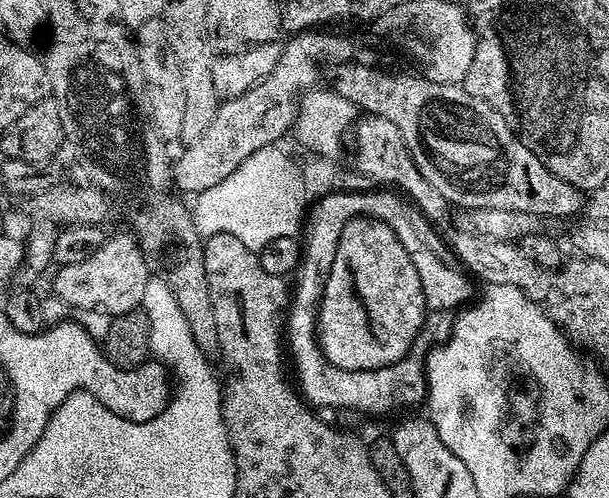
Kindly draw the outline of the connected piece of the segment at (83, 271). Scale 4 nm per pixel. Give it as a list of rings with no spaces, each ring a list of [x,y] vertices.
[[[125,232],[118,236],[110,235],[103,246],[91,254],[91,258],[60,265],[56,269],[57,277],[53,280],[56,299],[62,300],[70,309],[103,310],[111,318],[141,307],[151,273],[137,237]]]

